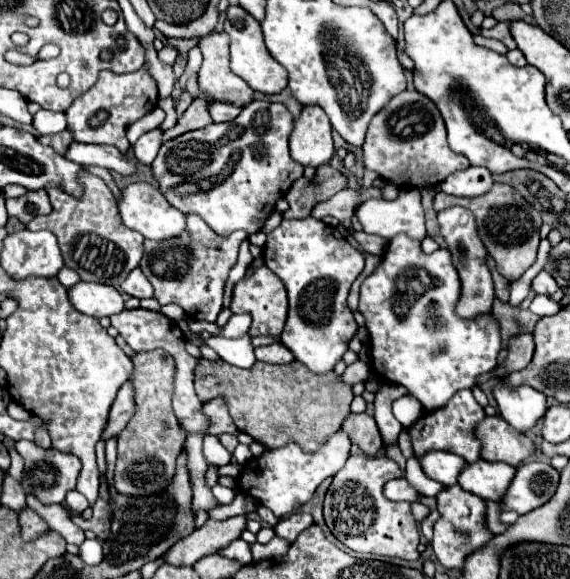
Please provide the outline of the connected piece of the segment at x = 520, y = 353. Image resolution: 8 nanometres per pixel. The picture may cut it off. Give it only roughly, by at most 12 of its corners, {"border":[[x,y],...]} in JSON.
{"border":[[531,333],[509,341],[509,355],[499,365],[497,377],[525,369],[533,359]]}

